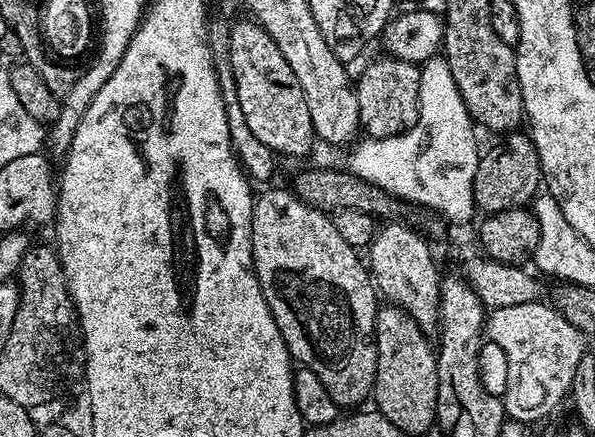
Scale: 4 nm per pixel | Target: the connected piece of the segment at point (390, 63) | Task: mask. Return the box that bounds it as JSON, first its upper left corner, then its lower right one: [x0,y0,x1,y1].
[356,54,420,140]

